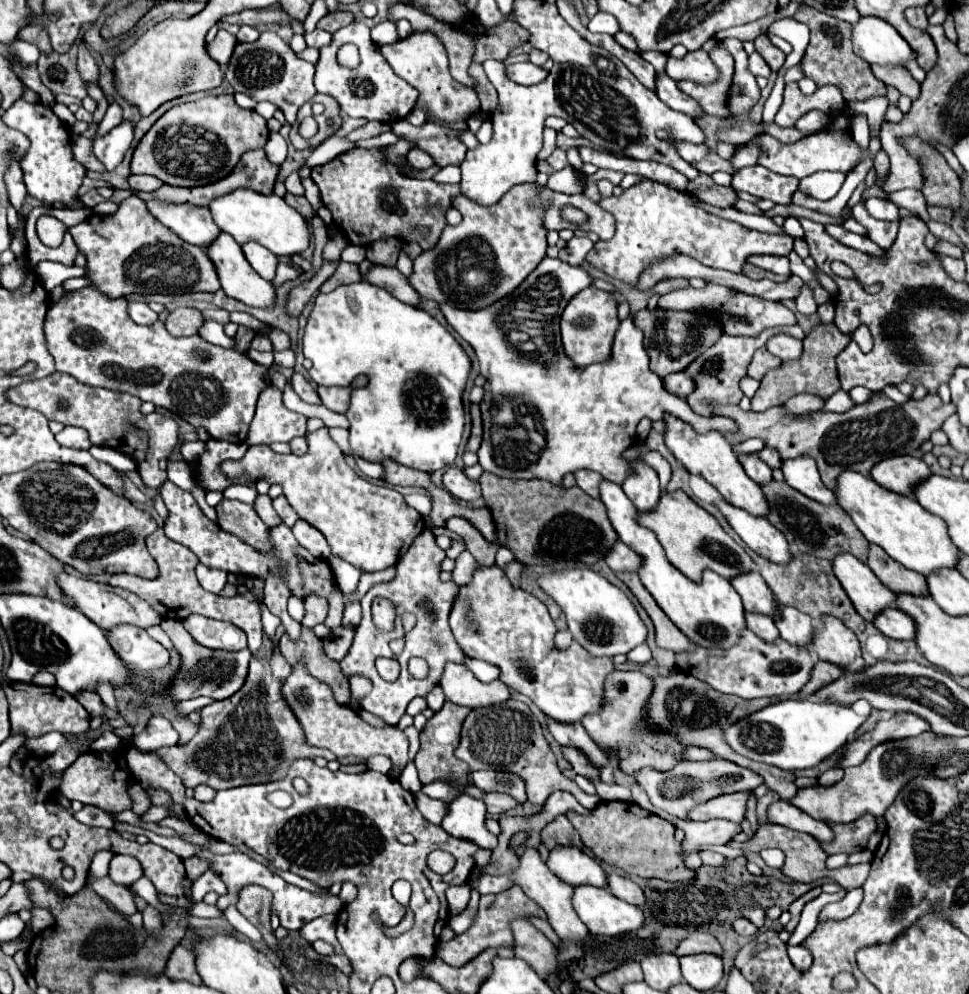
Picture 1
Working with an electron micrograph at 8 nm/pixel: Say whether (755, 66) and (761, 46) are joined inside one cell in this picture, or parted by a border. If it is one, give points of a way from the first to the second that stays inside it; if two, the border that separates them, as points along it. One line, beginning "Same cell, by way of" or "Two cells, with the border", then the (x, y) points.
Two cells, with the border (756, 52), (760, 53), (760, 55), (764, 57), (766, 63), (768, 63), (770, 69), (772, 69), (773, 72)

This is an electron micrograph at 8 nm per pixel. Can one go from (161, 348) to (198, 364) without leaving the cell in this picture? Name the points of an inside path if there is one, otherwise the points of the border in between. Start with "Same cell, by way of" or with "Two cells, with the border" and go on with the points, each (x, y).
Same cell, by way of (180, 358)

